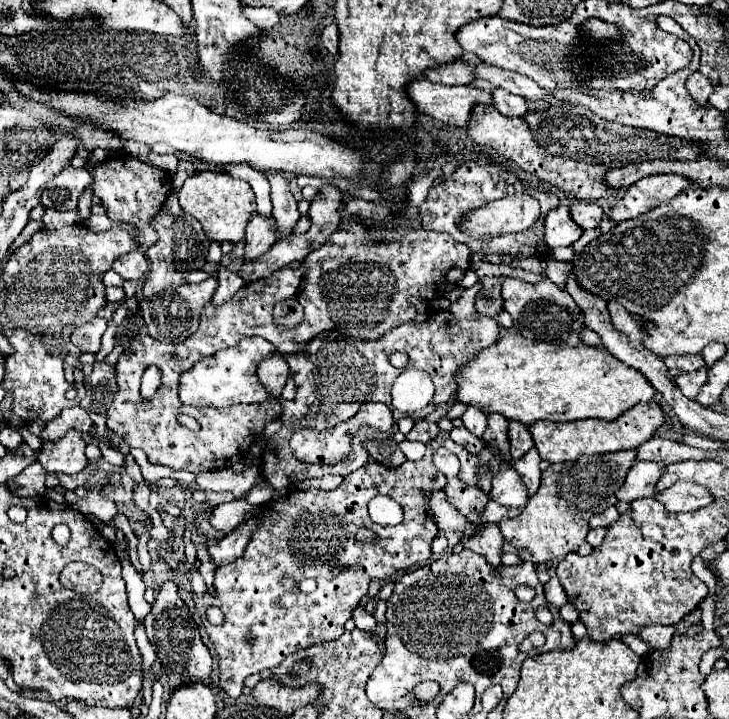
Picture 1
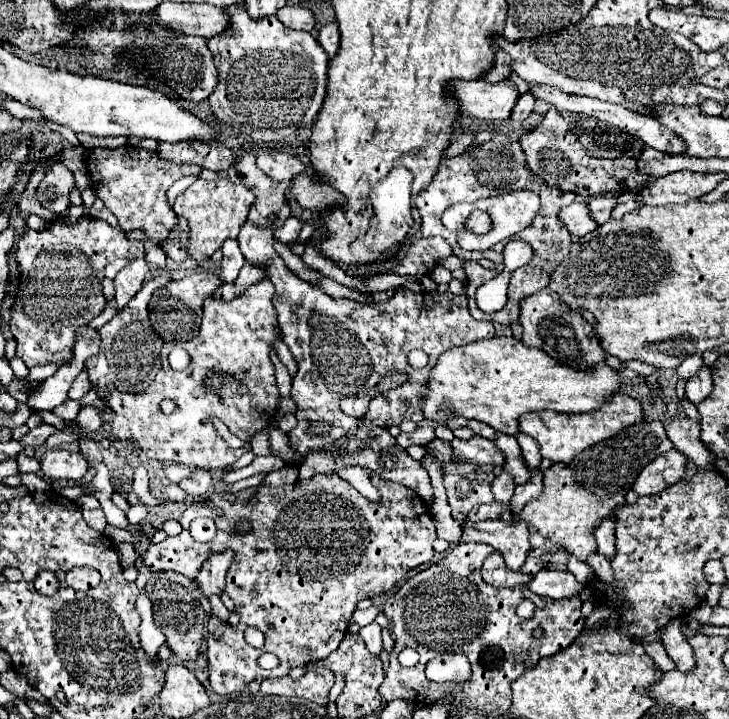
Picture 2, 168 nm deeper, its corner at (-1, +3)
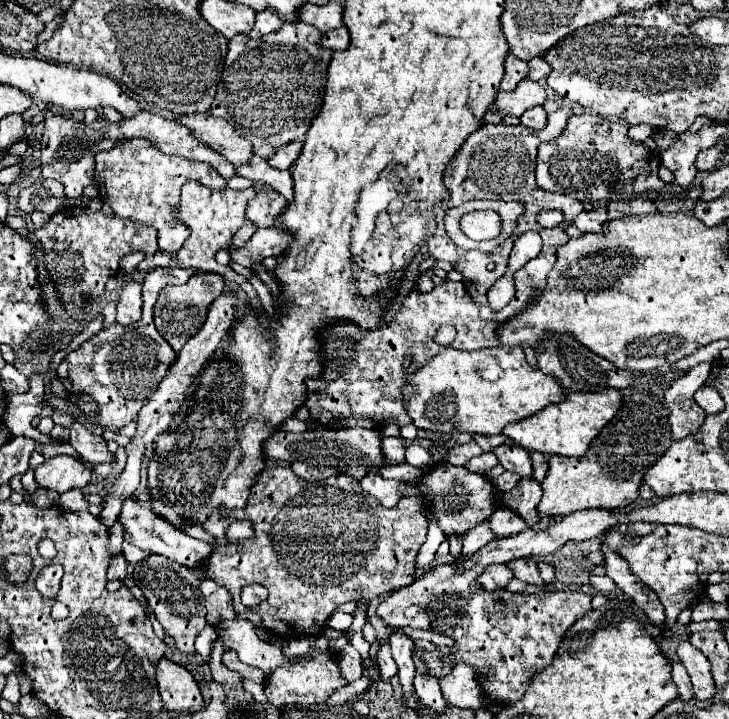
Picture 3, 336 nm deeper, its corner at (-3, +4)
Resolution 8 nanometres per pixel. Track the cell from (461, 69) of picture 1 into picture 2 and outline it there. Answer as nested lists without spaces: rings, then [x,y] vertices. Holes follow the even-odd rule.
[[[494,50],[494,62],[492,66],[484,72],[484,80],[488,82],[502,82],[510,76],[510,60],[502,50]]]

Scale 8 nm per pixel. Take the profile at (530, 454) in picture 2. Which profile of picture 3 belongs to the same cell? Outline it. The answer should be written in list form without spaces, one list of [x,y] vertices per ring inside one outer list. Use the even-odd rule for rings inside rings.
[[[530,451],[530,459],[532,459],[532,465],[534,465],[534,479],[538,483],[542,483],[544,477],[546,477],[546,471],[548,471],[548,461],[538,451]]]

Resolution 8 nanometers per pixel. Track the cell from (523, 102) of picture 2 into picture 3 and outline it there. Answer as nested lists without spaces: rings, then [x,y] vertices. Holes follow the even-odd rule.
[[[536,107],[536,109],[528,109],[528,113],[524,113],[524,115],[520,117],[520,121],[522,121],[524,127],[530,127],[530,129],[540,131],[540,129],[546,127],[546,117],[548,117],[548,115],[546,115],[544,107]]]

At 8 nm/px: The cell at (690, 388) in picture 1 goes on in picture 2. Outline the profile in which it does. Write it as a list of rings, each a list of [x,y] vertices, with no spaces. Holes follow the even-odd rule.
[[[708,366],[700,368],[700,370],[698,370],[694,376],[690,376],[688,382],[686,382],[686,396],[688,396],[688,400],[690,400],[692,404],[696,404],[696,406],[710,394],[710,390],[712,390],[712,374],[710,374]]]

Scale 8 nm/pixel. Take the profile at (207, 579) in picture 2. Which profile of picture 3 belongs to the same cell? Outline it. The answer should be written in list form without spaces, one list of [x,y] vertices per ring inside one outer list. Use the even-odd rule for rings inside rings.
[[[202,579],[200,591],[204,595],[208,625],[216,627],[224,619],[238,619],[238,613],[232,607],[232,595],[226,587],[218,585],[212,579]]]

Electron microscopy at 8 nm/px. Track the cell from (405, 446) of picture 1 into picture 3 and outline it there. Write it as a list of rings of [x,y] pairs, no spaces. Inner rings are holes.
[[[412,443],[406,447],[406,463],[412,465],[412,467],[418,467],[418,469],[430,469],[434,465],[432,461],[432,455],[428,449],[424,449],[422,445],[418,443]]]

